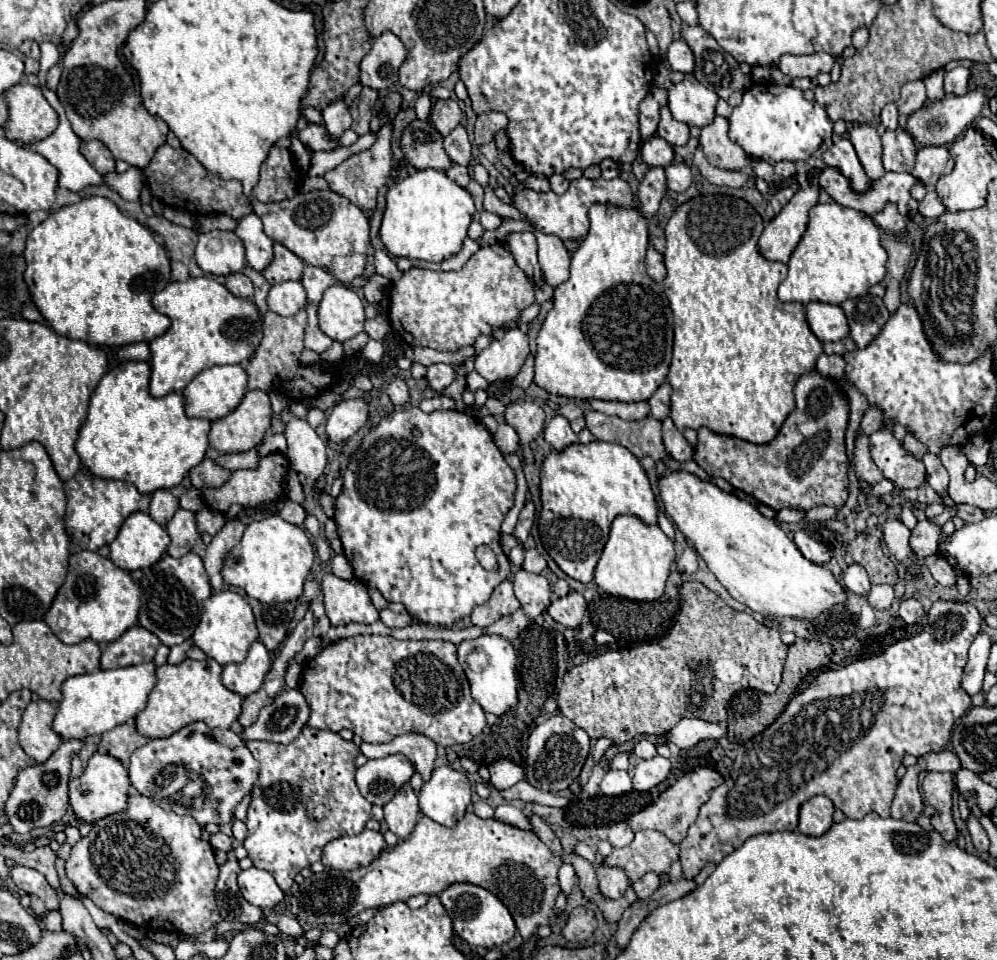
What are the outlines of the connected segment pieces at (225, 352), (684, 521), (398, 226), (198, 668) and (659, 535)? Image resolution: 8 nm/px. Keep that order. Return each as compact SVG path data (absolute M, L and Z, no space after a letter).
M188 278L184 282L170 282L162 292L154 294L152 306L160 314L168 314L172 322L168 332L150 342L150 394L154 398L166 396L170 392L182 392L188 382L206 368L222 364L240 364L248 360L262 340L262 318L258 314L258 308L250 300L240 300L232 296L226 286L210 278Z
M666 470L658 480L658 490L666 514L686 540L694 544L710 572L732 598L754 612L764 616L816 618L834 604L846 602L844 588L834 580L832 572L806 560L790 536L774 520L762 516L750 502L686 470Z
M416 170L388 188L380 238L394 256L442 262L460 252L474 214L474 202L466 188L452 182L442 170Z
M186 658L180 664L164 664L156 668L156 686L148 694L148 704L144 712L136 716L136 730L146 738L168 738L190 722L204 722L210 728L230 728L232 722L240 716L242 698L230 692L220 682L222 666L208 660L190 660Z
M620 514L612 522L610 538L598 560L594 582L610 596L628 600L658 600L676 558L674 542L656 524L646 524L634 514Z

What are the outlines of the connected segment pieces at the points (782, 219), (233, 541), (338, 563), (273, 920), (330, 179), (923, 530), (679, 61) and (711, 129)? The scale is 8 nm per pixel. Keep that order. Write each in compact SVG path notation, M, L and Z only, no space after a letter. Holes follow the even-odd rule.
M818 188L798 190L792 200L782 208L782 212L772 218L760 240L758 250L766 260L788 264L792 250L802 238L808 224L808 210L818 202Z
M228 520L222 530L218 534L212 536L210 546L206 548L206 556L204 556L204 566L206 572L210 576L210 584L214 590L222 588L222 576L220 576L220 568L222 568L222 560L224 556L240 542L240 536L244 532L244 524L240 520Z
M334 554L334 558L332 558L332 572L338 574L340 578L344 578L344 580L352 580L352 578L354 578L352 566L350 566L350 562L346 560L344 554Z
M270 912L268 916L266 916L266 922L270 922L270 924L276 924L286 936L298 936L298 934L302 934L302 928L300 928L300 924L298 924L298 920L294 918L294 916L286 916L286 914L278 914L278 912Z
M386 124L378 130L376 144L360 154L354 154L346 158L340 166L334 170L328 170L324 174L324 180L330 184L330 190L348 198L352 204L356 204L360 210L374 210L376 208L376 196L378 190L384 186L384 182L390 182L390 168L392 168L392 150L390 150L390 138L392 138L392 126ZM354 172L354 178L352 178Z
M918 522L916 528L912 530L912 536L910 536L912 550L916 546L916 552L918 552L916 556L928 558L928 556L936 554L938 536L940 536L940 526L934 526L930 522Z
M674 40L668 48L668 64L672 70L678 70L678 72L692 72L694 68L694 56L692 56L692 50L688 48L688 44L684 40Z
M716 116L712 124L702 128L700 146L710 160L710 164L724 168L724 170L740 170L750 166L750 158L746 152L728 138L728 120Z

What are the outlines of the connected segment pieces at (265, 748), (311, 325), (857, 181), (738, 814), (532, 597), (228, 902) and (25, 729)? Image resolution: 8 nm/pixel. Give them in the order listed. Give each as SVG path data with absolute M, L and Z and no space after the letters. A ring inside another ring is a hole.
M304 726L300 736L290 744L246 742L246 746L258 760L260 772L252 788L252 802L246 816L248 836L244 840L244 848L248 850L248 856L254 860L254 866L268 870L276 878L278 886L286 892L302 868L320 860L322 848L330 840L362 832L366 822L372 818L372 804L368 804L368 800L360 796L354 782L354 758L360 752L360 748L354 742L344 740L336 732L308 726Z
M308 306L306 308L308 312L308 324L306 324L306 338L304 338L304 348L308 350L314 350L318 354L326 352L330 346L332 346L332 340L320 332L318 328L318 320L316 320L316 306Z
M840 136L838 140L834 140L834 144L824 152L822 160L824 160L826 166L832 166L842 176L846 176L848 182L850 182L850 188L856 194L864 194L872 188L872 180L864 172L860 160L856 156L856 150L846 136Z
M938 600L932 604L930 612L928 612L928 626L924 626L924 630L912 638L906 640L898 640L894 644L890 644L882 654L874 656L874 658L866 658L866 660L856 660L852 664L848 664L846 668L840 670L826 670L822 672L802 694L798 694L788 706L786 710L776 718L774 724L770 724L762 734L754 736L752 740L744 742L738 748L738 756L734 760L734 768L730 772L730 776L712 790L710 800L700 808L700 816L698 820L690 826L688 836L682 840L680 844L680 860L682 860L682 870L684 870L684 878L696 878L698 872L704 868L706 862L714 862L720 864L720 860L724 860L724 856L732 854L736 848L740 848L748 838L758 836L758 834L766 834L766 832L776 832L776 830L796 830L798 828L798 812L800 806L810 800L816 794L826 794L834 806L838 810L844 812L846 818L864 818L868 812L876 812L882 818L890 816L890 804L898 786L898 778L896 778L896 770L902 766L902 758L906 754L912 756L924 756L930 752L942 752L950 740L950 732L952 726L956 724L958 718L962 718L970 706L972 706L972 696L962 688L962 674L964 674L964 666L968 662L968 648L972 644L972 640L976 638L976 634L980 632L980 614L972 604L966 602L948 602L948 600ZM846 698L856 698L854 704L846 704Z
M518 570L512 578L514 594L520 602L520 608L528 618L540 616L550 604L550 584L544 576L532 574L526 570Z
M228 860L220 866L220 878L216 884L220 914L228 922L242 922L248 926L256 926L262 920L262 910L244 900L236 882L238 874L240 874L238 860Z
M46 700L30 702L22 714L22 722L18 728L18 742L22 750L36 762L48 760L48 756L62 742L60 736L56 736L50 728L54 714L56 706Z

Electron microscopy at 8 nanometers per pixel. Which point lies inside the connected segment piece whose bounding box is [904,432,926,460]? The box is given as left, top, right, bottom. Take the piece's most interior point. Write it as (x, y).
(912, 445)

